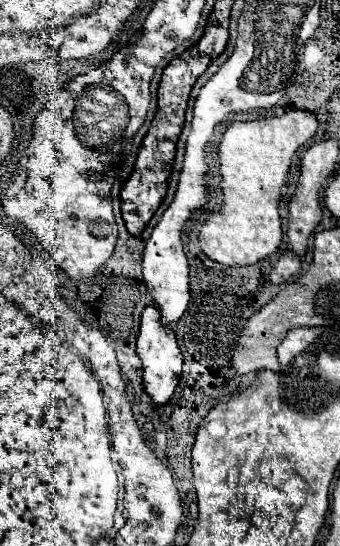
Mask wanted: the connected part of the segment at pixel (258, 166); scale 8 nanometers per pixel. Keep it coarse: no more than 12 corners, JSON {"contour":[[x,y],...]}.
{"contour":[[293,109],[233,123],[219,143],[223,207],[203,253],[253,265],[281,245],[293,153],[319,121]]}

